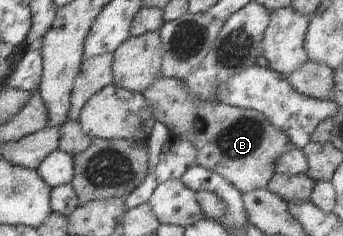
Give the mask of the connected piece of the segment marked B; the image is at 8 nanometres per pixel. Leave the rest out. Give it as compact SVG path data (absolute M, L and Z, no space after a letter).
M158 77L148 89L142 91L142 95L150 105L148 109L157 125L166 127L173 137L186 139L196 147L196 165L218 173L242 194L264 189L276 173L274 163L278 161L278 157L296 149L286 133L276 129L259 111L237 108L217 100L194 99L190 97L183 80Z

